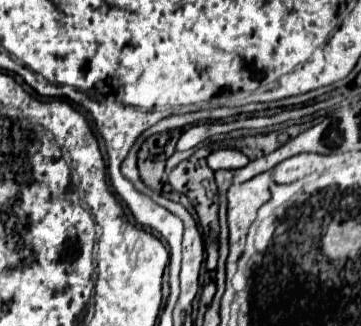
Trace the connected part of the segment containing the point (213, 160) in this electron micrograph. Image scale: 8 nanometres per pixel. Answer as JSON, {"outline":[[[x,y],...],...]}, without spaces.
{"outline":[[[217,149],[207,157],[207,163],[213,171],[217,169],[239,169],[249,163],[249,159],[235,149]]]}

